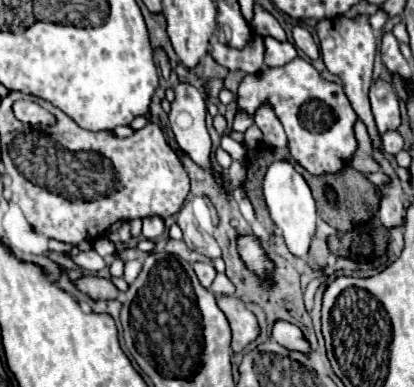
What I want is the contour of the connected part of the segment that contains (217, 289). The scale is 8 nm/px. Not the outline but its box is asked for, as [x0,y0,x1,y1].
[210,273,235,295]

